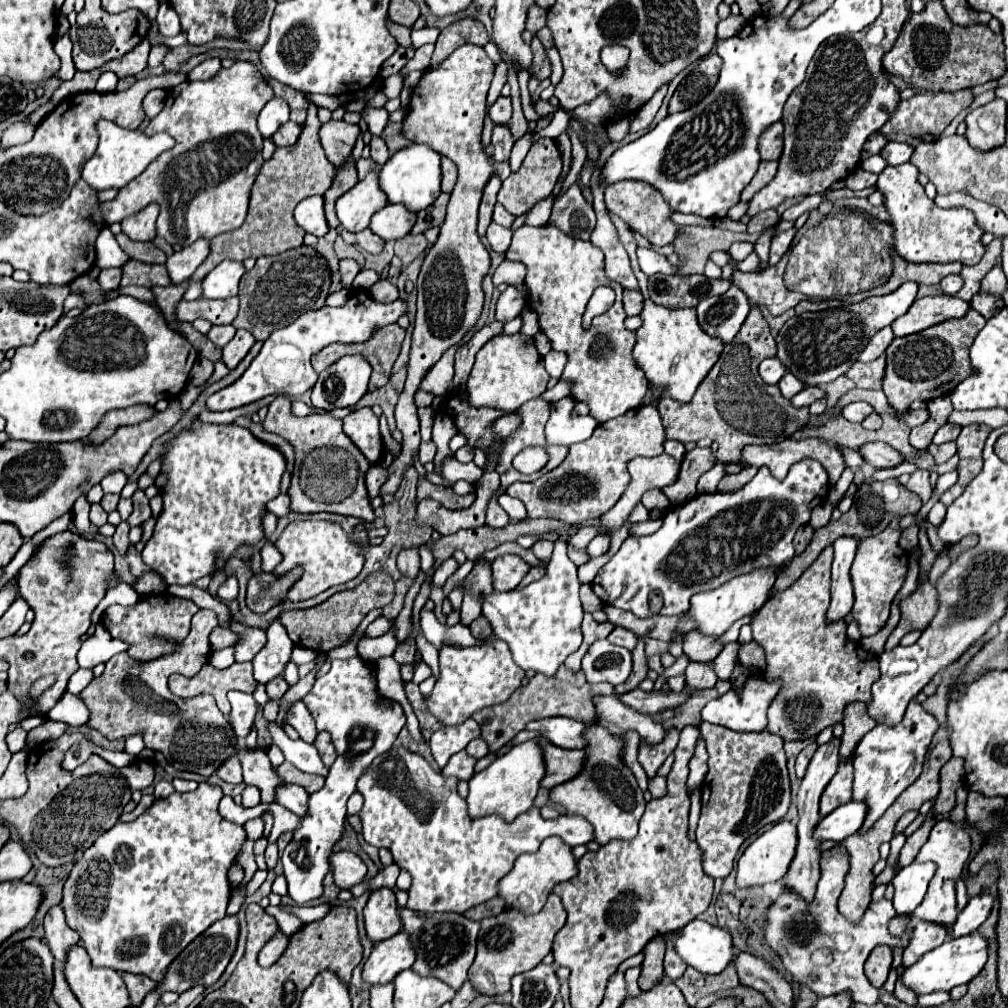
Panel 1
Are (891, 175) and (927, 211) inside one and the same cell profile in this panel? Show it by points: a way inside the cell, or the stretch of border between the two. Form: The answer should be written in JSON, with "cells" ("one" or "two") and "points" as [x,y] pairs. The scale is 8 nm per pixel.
{"cells":"one","points":[[919,196]]}

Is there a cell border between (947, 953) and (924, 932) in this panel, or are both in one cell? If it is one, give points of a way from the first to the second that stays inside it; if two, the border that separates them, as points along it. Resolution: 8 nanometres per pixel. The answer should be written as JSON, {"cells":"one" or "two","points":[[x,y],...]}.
{"cells":"two","points":[[903,968],[918,962],[926,952],[941,946],[949,937]]}

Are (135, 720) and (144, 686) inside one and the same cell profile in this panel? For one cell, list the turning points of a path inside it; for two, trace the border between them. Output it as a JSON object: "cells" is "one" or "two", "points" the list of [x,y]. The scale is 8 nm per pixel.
{"cells":"one","points":[[139,703]]}

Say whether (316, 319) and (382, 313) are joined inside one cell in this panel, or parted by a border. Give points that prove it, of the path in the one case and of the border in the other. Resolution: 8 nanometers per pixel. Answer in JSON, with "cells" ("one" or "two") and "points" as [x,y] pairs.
{"cells":"one","points":[[320,321],[352,327]]}

